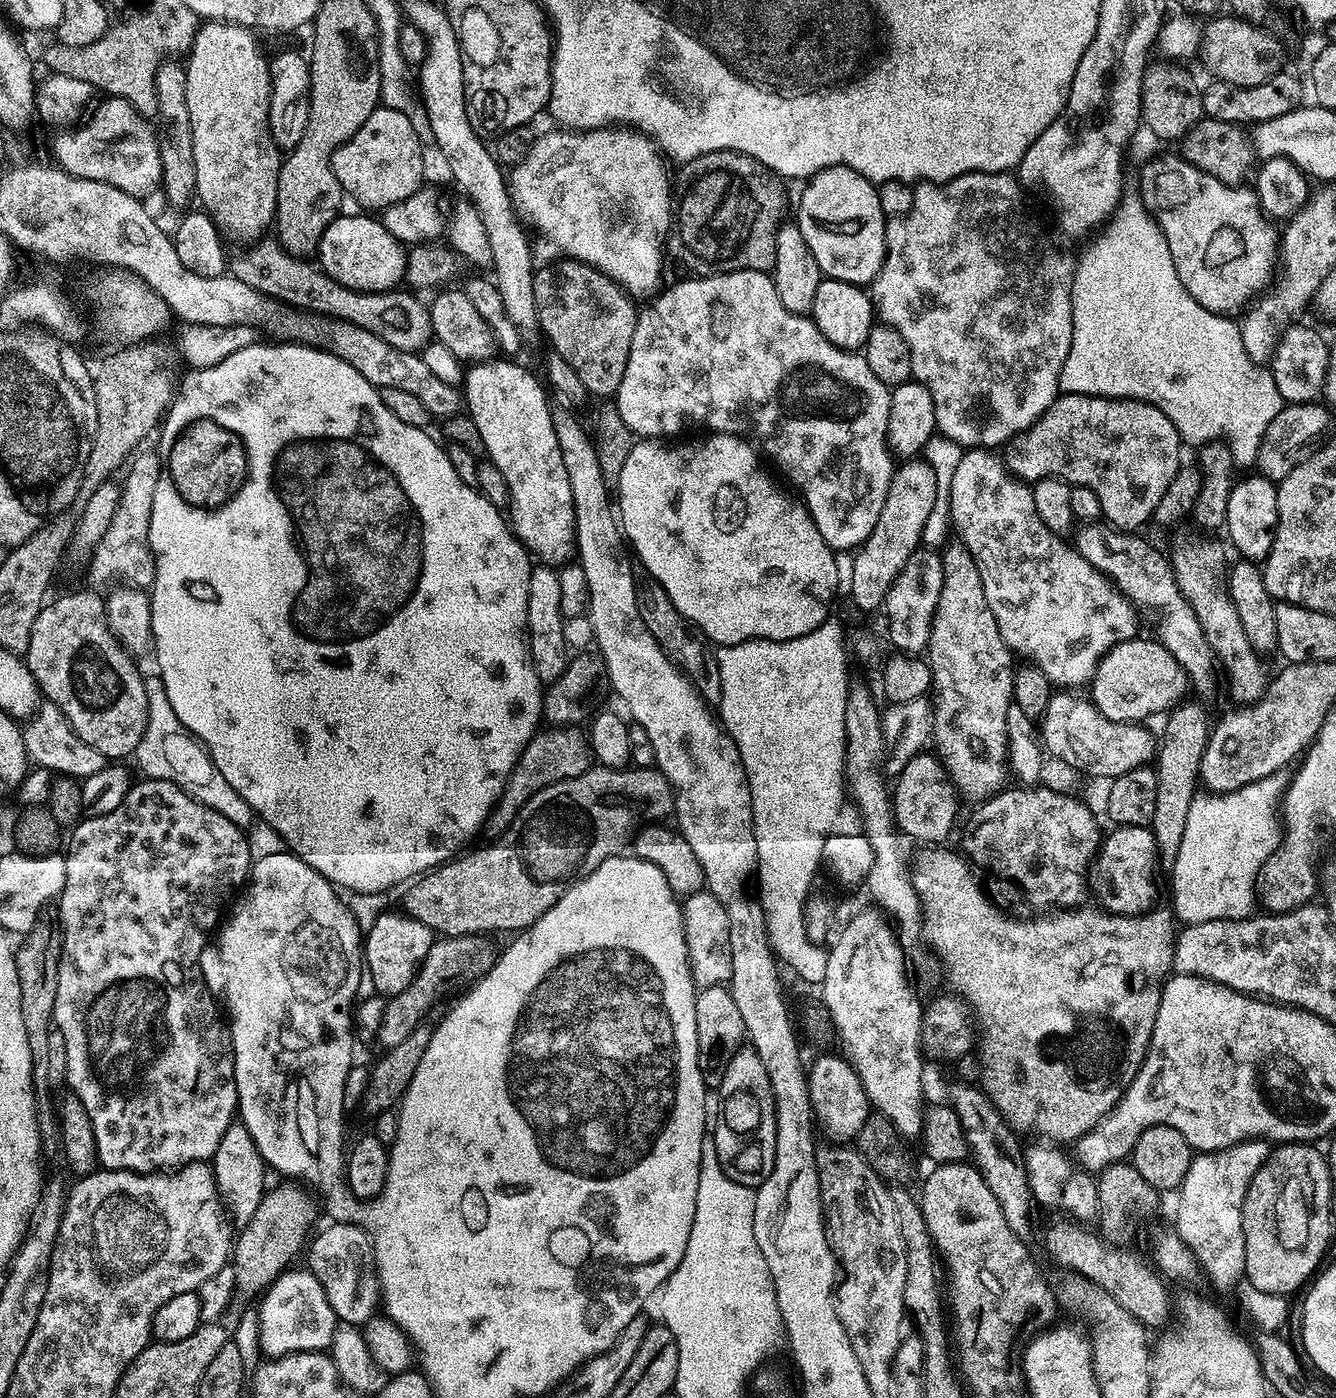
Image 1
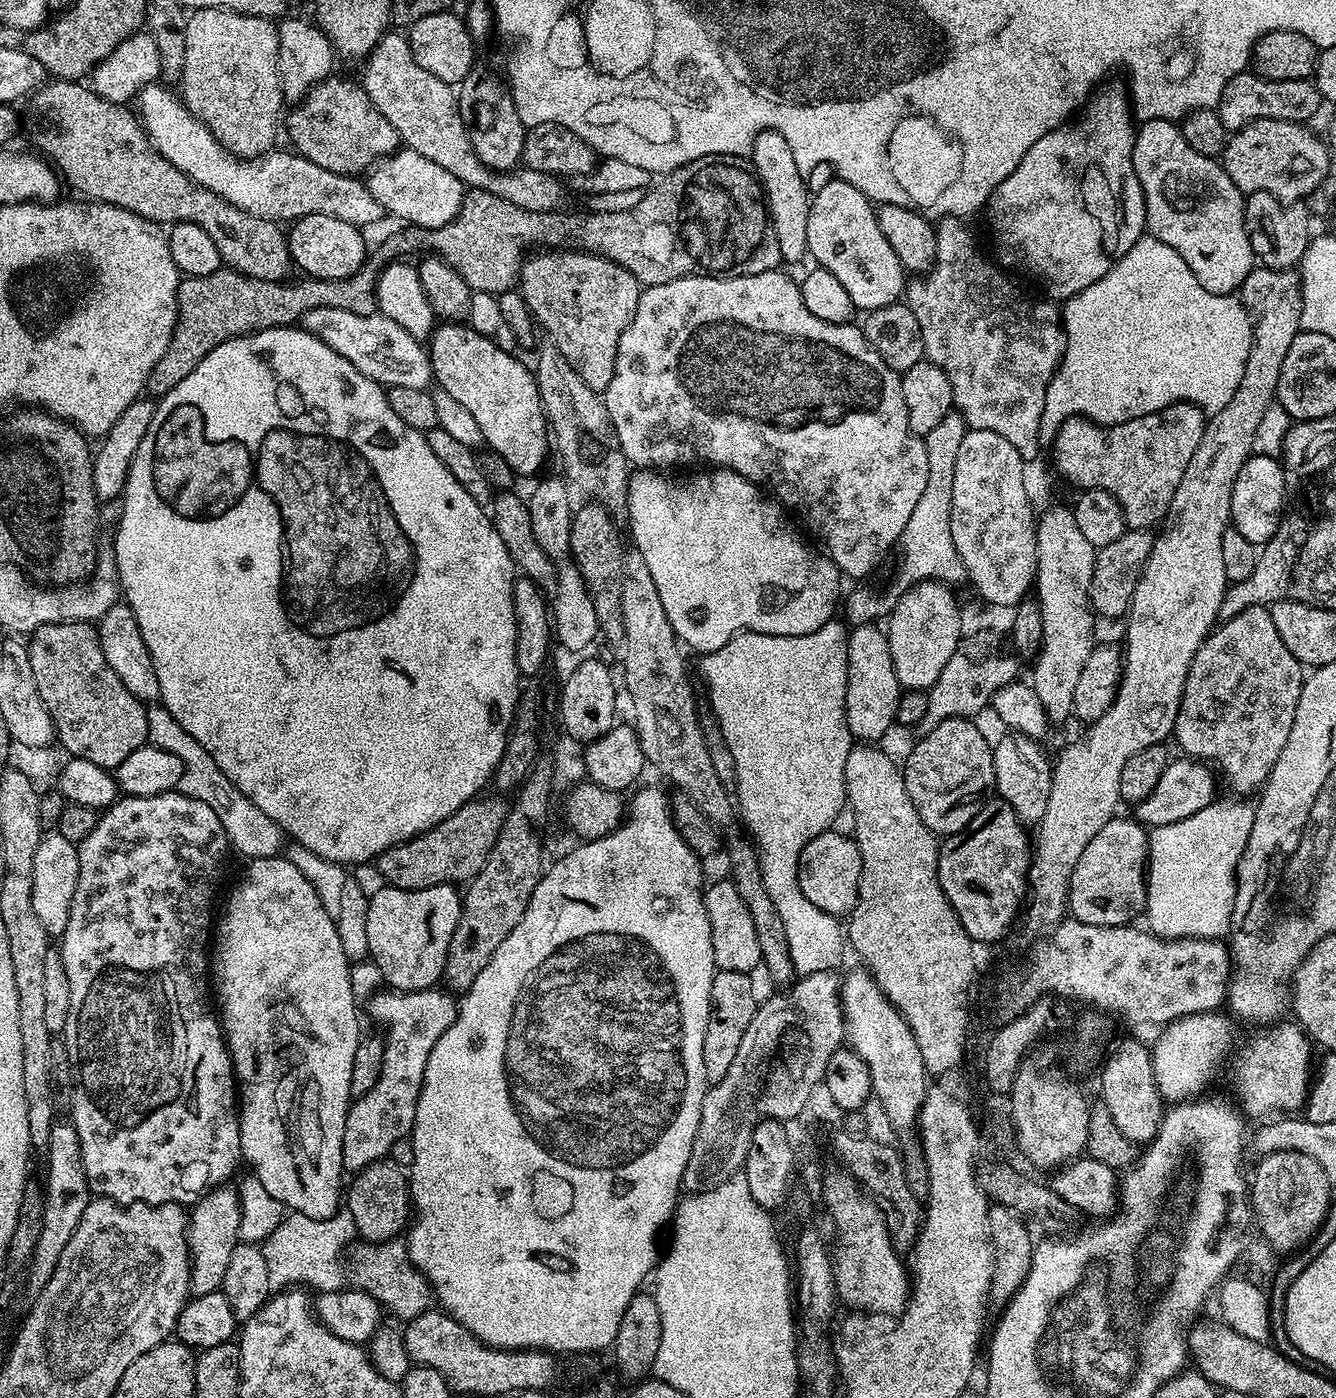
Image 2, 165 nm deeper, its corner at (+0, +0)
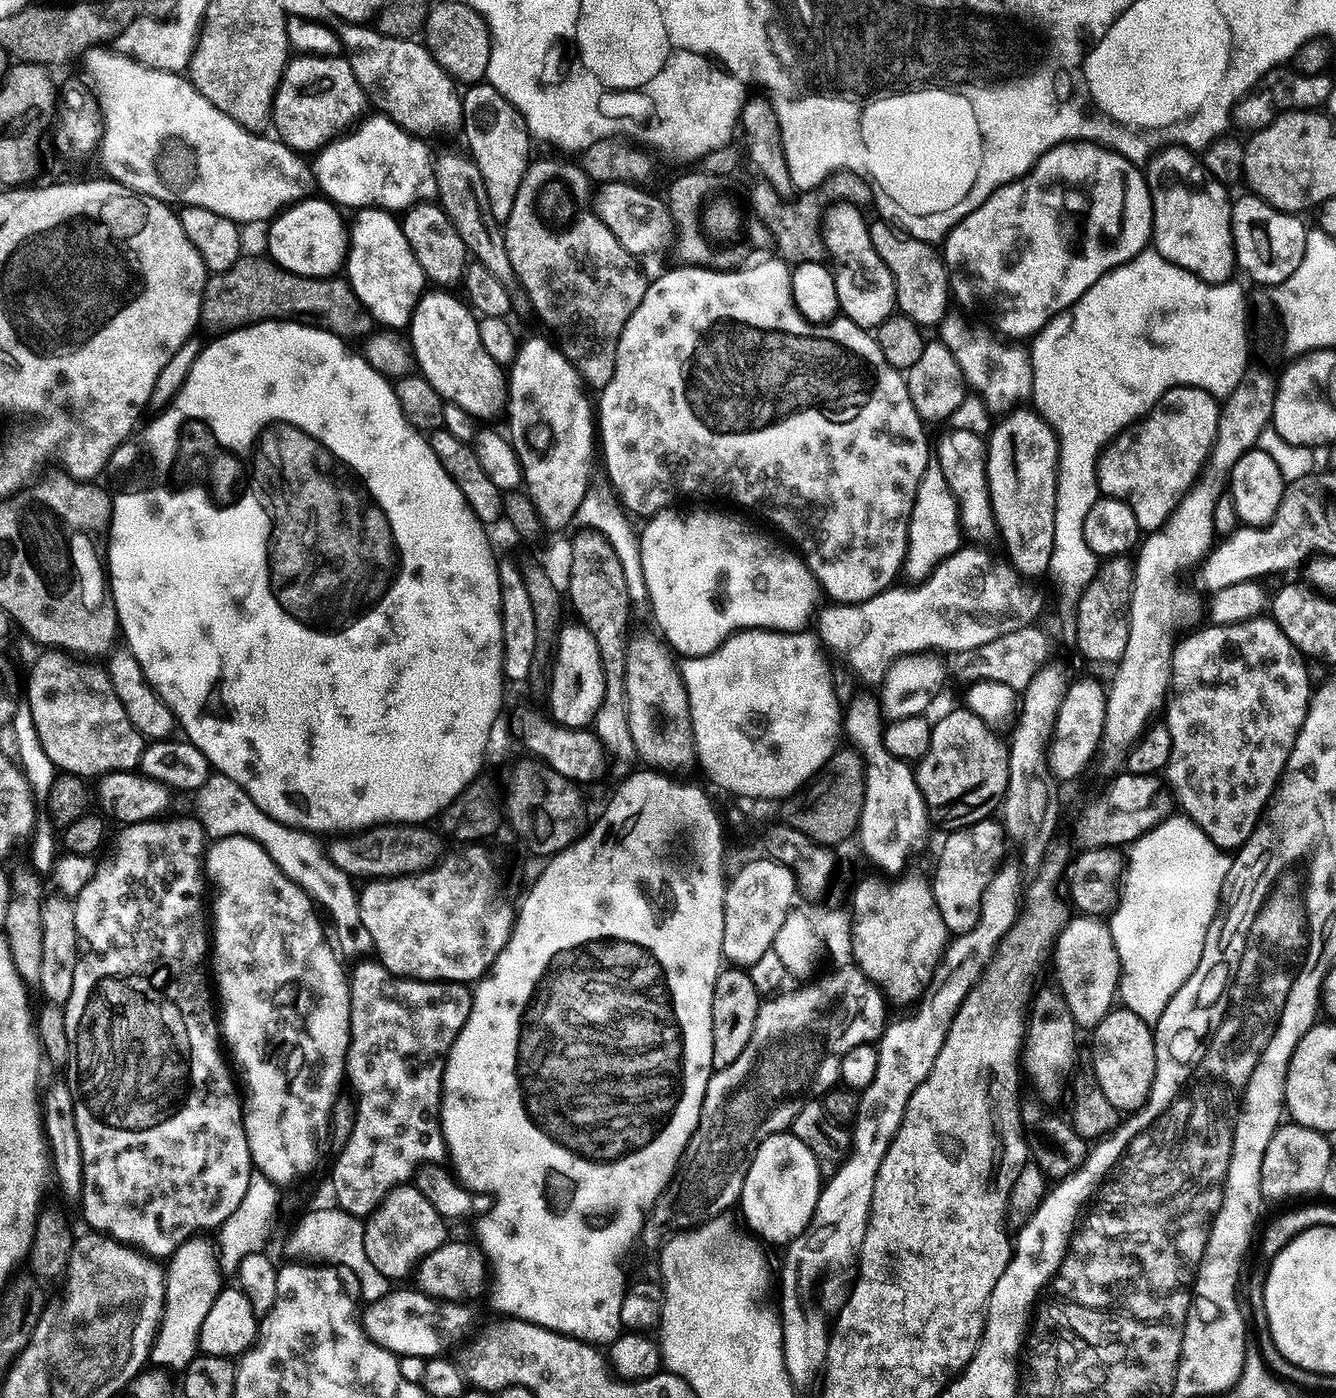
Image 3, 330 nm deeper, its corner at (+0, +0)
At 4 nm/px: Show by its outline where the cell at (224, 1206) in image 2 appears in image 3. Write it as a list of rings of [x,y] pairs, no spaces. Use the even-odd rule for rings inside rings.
[[[193,1238],[177,1250],[167,1261],[164,1277],[164,1309],[160,1315],[160,1324],[156,1327],[156,1336],[152,1339],[151,1363],[160,1368],[176,1368],[182,1370],[196,1355],[200,1347],[200,1331],[202,1322],[214,1306],[214,1298],[222,1287],[222,1273],[218,1265],[218,1252],[208,1238]]]

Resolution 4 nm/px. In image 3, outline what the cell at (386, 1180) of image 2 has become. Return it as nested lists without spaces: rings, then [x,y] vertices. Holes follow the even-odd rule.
[[[401,1186],[384,1200],[383,1204],[364,1224],[366,1257],[379,1274],[390,1282],[404,1282],[413,1275],[414,1269],[449,1243],[449,1225],[443,1216],[430,1206],[430,1202],[415,1186]]]

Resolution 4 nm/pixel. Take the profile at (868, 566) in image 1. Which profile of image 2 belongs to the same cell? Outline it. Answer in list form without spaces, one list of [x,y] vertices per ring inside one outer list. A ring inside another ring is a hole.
[[[872,622],[856,624],[848,633],[846,726],[856,742],[880,742],[897,723],[896,711],[902,695],[885,629],[876,627],[880,626]]]

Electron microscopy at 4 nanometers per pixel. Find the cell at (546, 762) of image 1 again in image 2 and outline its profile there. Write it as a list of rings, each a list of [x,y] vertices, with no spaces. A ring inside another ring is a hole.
[[[477,798],[462,805],[438,826],[410,838],[376,857],[374,867],[380,871],[385,885],[402,890],[426,890],[430,886],[463,885],[473,880],[486,866],[490,850],[494,850],[498,834],[510,811],[509,801]]]

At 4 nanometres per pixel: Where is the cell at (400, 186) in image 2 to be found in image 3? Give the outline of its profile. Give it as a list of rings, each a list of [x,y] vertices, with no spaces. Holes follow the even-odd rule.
[[[383,114],[370,116],[361,119],[351,130],[329,140],[315,153],[316,161],[310,164],[314,184],[316,180],[317,186],[324,191],[321,193],[344,210],[347,208],[352,208],[351,210],[382,208],[396,214],[401,210],[411,208],[417,202],[431,201],[436,196],[434,160],[432,156],[428,157],[425,141],[407,132],[405,128],[399,128],[388,116]]]

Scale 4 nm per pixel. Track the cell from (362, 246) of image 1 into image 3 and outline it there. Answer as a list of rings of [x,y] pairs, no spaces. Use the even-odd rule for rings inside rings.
[[[305,198],[285,207],[267,225],[267,255],[279,268],[299,276],[336,276],[348,258],[350,228],[340,215],[341,209],[327,198]]]

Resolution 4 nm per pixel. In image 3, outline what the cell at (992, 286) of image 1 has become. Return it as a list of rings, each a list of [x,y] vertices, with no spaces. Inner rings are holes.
[[[949,314],[938,325],[939,339],[954,354],[958,366],[962,366],[965,380],[984,397],[989,409],[1008,410],[1017,402],[1024,402],[1032,395],[1032,358],[1027,351],[1010,342],[995,344],[980,332],[975,332],[960,316]]]

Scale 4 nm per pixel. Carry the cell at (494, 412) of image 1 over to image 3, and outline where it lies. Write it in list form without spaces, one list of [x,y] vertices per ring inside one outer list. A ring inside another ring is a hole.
[[[425,291],[416,304],[412,323],[406,329],[415,367],[449,405],[457,404],[472,416],[496,416],[499,412],[501,415],[508,398],[505,369],[486,354],[471,307],[459,295],[451,296],[448,292],[451,291]]]

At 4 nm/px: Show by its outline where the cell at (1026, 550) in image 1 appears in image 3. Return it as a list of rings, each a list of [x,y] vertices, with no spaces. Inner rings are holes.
[[[949,427],[934,440],[934,463],[942,470],[946,477],[946,486],[956,499],[956,505],[960,507],[960,521],[965,531],[973,536],[973,541],[988,542],[996,532],[996,519],[992,516],[992,503],[988,497],[988,471],[986,462],[986,440],[981,433]]]

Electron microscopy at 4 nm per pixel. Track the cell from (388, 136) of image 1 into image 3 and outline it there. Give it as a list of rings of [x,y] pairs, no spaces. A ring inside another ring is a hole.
[[[296,54],[289,59],[272,99],[270,124],[276,127],[279,143],[297,154],[312,154],[365,115],[364,87],[352,70],[352,60],[344,59],[343,55],[311,54]]]

